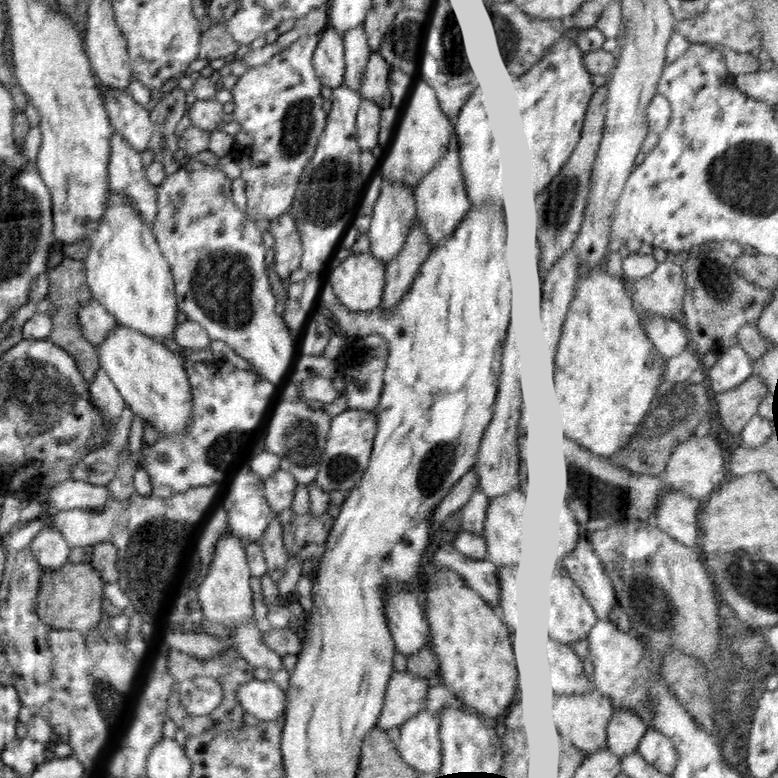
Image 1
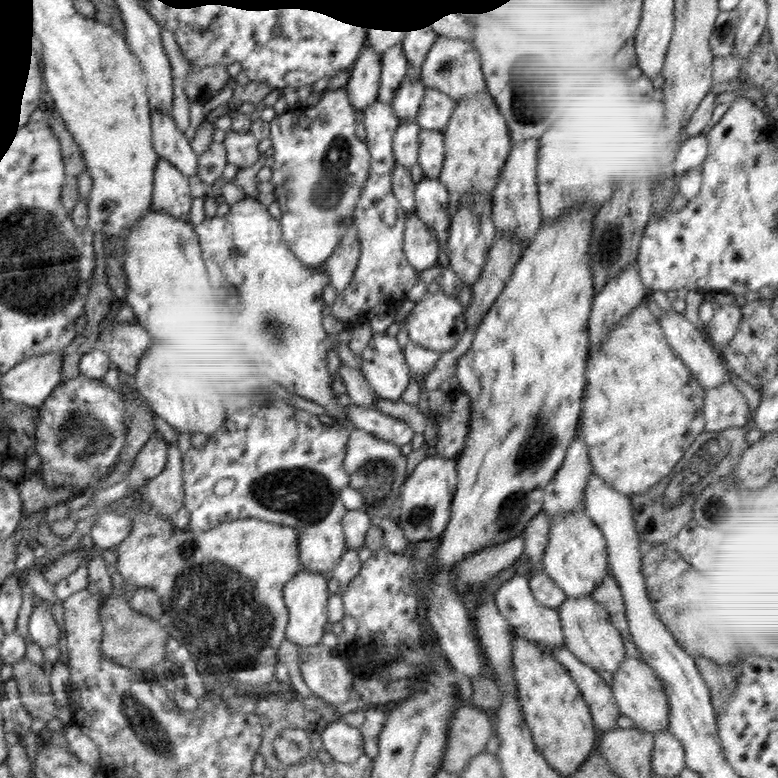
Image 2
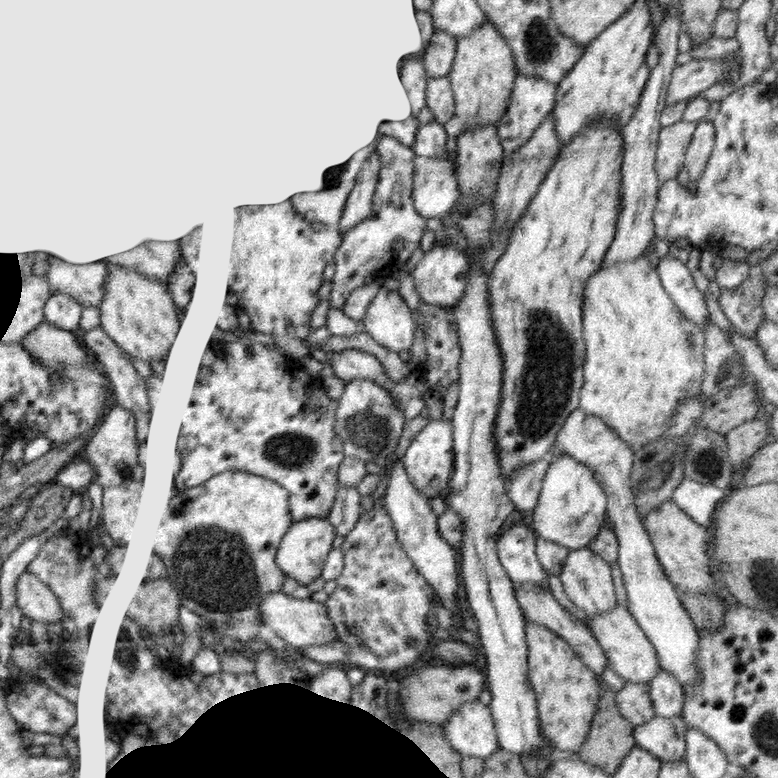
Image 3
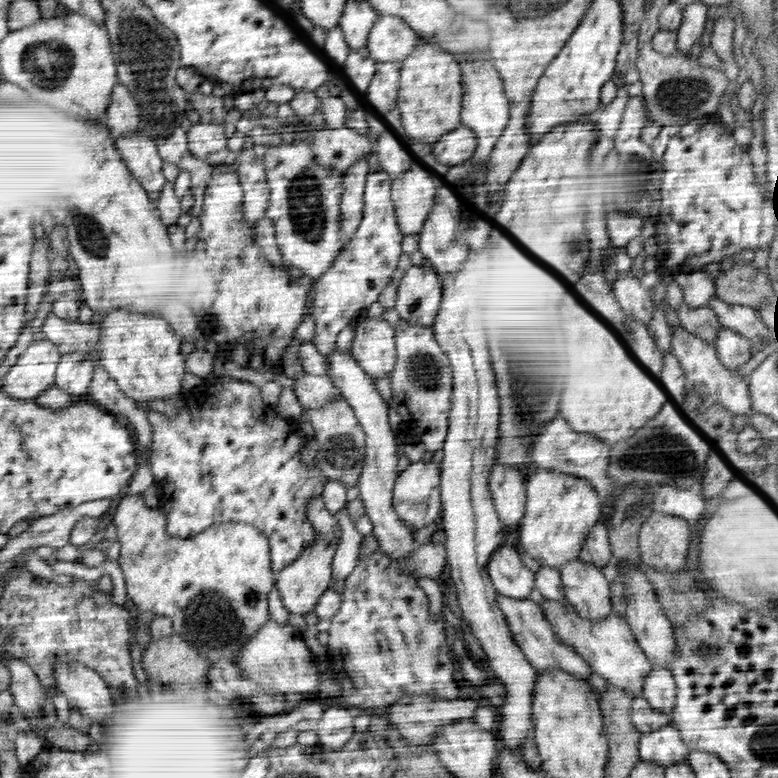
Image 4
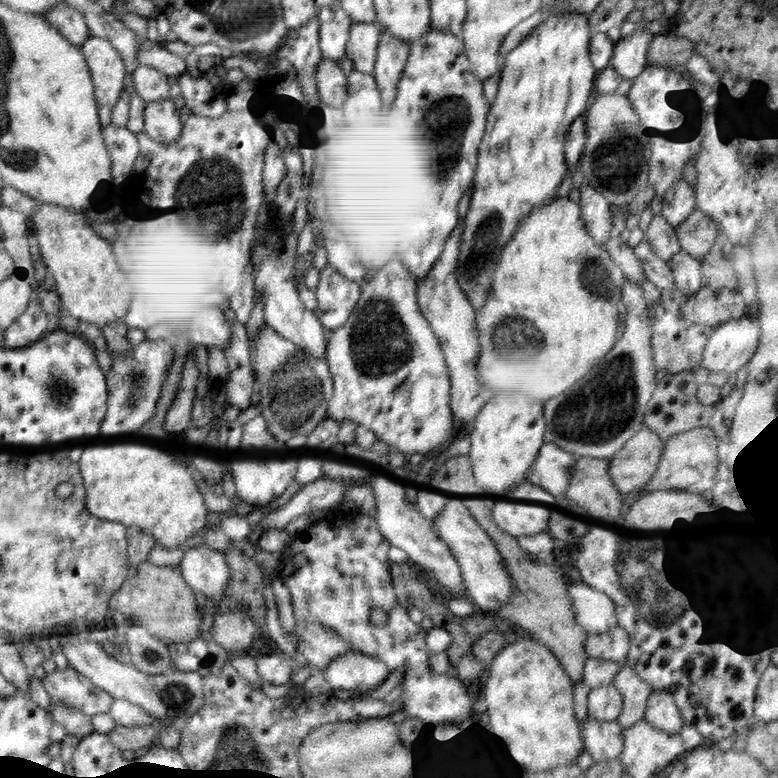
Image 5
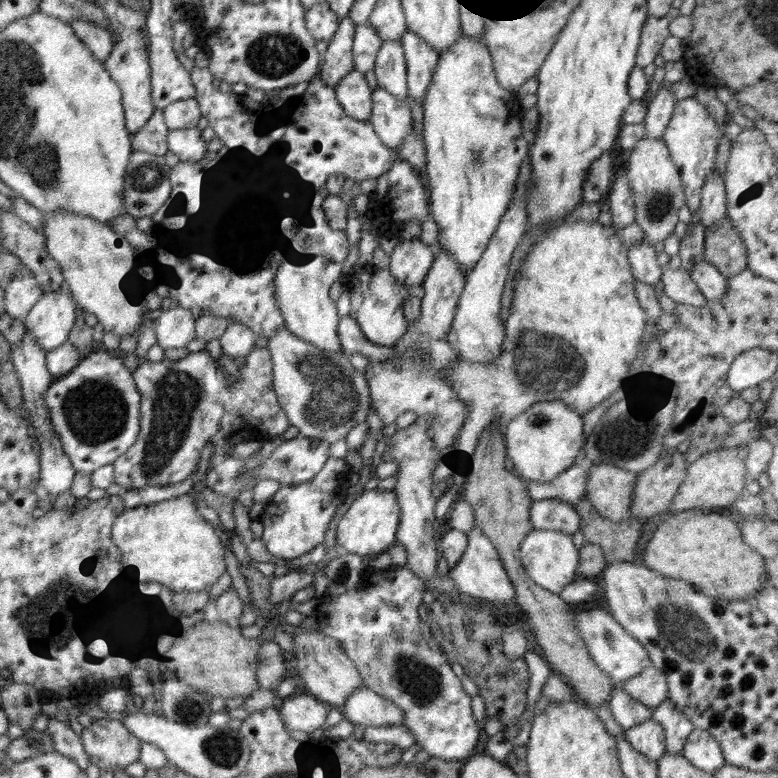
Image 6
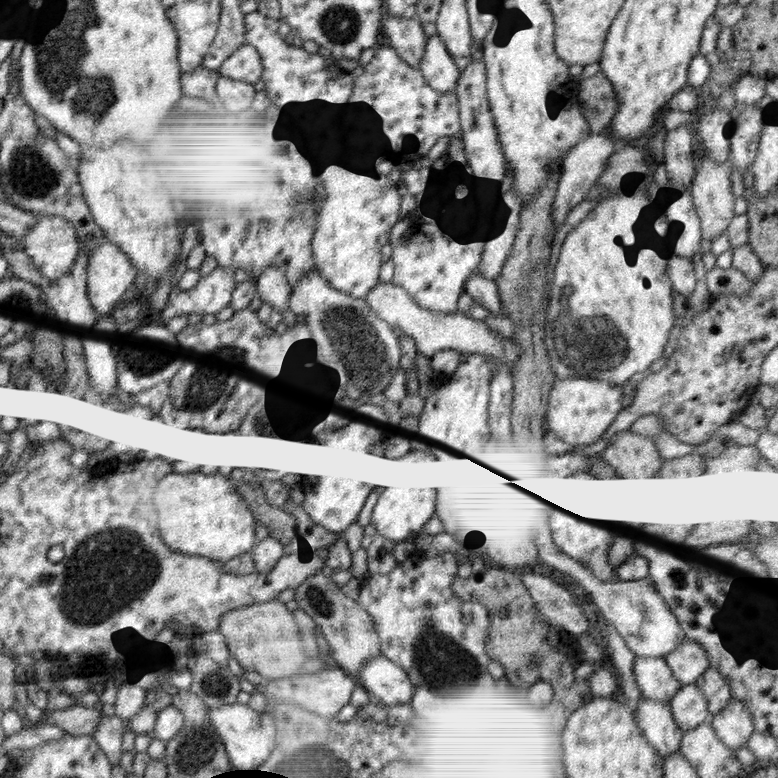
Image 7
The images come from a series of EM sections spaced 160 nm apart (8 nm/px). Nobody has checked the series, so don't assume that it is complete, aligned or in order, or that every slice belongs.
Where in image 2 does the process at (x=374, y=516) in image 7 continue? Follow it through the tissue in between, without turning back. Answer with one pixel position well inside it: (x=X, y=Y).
(x=427, y=496)

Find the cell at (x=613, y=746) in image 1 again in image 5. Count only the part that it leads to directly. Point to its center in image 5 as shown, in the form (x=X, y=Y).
(x=592, y=609)

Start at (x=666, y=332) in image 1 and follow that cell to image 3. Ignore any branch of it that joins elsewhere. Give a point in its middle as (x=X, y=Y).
(x=675, y=278)

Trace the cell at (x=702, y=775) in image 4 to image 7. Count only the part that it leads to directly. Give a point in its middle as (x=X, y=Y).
(x=734, y=725)

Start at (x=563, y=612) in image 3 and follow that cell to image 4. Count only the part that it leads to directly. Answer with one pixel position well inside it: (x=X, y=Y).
(x=535, y=636)

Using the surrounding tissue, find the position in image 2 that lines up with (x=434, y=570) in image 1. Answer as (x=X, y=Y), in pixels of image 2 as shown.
(x=511, y=617)

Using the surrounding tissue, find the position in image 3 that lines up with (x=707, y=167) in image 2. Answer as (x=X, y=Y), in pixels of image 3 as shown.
(x=716, y=132)

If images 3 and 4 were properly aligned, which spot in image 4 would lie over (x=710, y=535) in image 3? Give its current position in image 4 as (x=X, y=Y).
(x=707, y=549)

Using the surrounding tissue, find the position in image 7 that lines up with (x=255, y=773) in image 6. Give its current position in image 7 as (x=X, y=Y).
(x=282, y=747)

